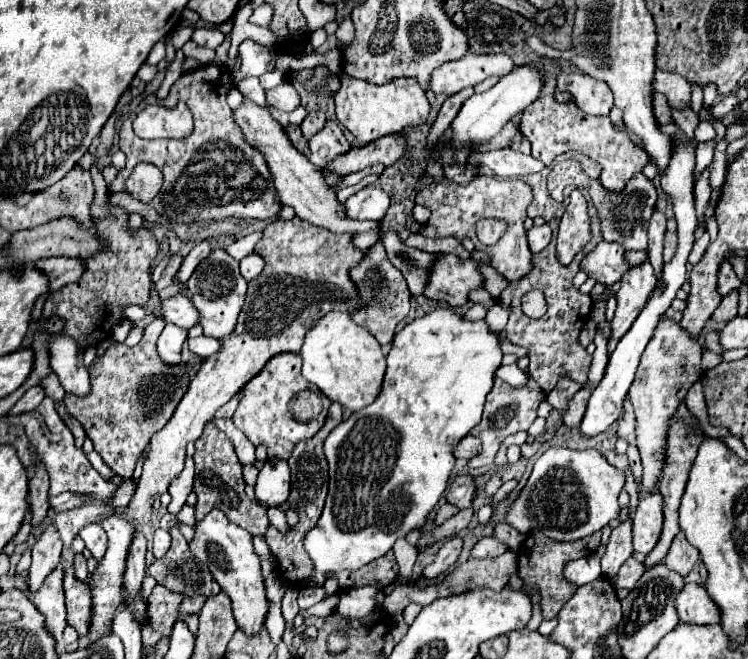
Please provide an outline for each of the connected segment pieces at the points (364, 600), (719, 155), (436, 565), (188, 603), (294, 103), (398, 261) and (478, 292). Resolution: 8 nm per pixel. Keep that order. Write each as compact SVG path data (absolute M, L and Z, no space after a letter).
M349 588L339 594L337 612L347 618L363 618L373 608L377 608L383 602L383 592L379 588Z
M702 106L700 117L703 120L708 121L714 127L716 131L716 144L714 148L713 161L710 168L710 185L712 189L721 187L725 182L725 176L727 173L727 162L725 159L726 149L728 142L725 139L726 127L719 120L711 120L709 113L705 106Z
M459 536L449 538L449 540L441 546L441 550L437 552L433 564L429 564L429 566L423 570L423 576L425 576L427 580L433 580L433 578L441 576L443 572L447 572L447 570L457 562L459 552L461 552L461 546L463 546L463 540L461 540Z
M203 596L183 598L181 608L179 608L179 614L181 614L181 616L187 616L187 614L199 614L199 612L201 612L201 608L203 608L203 602L205 602L205 598L203 598Z
M283 82L271 90L265 90L265 100L267 100L267 106L275 106L277 110L283 110L283 112L293 112L301 104L297 90L289 82Z
M383 232L381 244L385 246L391 264L405 276L409 292L413 296L419 296L427 284L427 276L435 260L435 254L427 254L405 246L395 232Z
M483 288L472 290L469 293L469 299L474 303L483 304L487 310L495 305L492 296Z

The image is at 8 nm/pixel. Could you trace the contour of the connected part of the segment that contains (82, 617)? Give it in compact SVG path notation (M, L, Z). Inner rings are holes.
M65 568L65 598L67 598L67 624L77 630L79 636L89 632L89 616L91 616L91 596L89 584L79 582L73 576L73 568Z

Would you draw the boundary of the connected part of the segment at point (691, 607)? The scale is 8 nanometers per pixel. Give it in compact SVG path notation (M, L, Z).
M685 584L681 592L677 594L677 600L673 602L679 614L679 624L717 624L721 620L721 614L713 600L709 600L703 586L697 584Z

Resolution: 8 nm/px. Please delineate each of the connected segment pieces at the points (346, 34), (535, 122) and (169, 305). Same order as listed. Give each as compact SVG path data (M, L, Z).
M343 18L343 22L339 24L335 36L337 36L337 40L341 40L341 42L347 44L347 42L353 40L353 32L355 32L355 28L353 28L353 24L351 24L351 18Z
M545 76L545 88L541 88L541 96L537 102L529 104L529 108L525 108L519 130L529 138L531 146L533 146L533 156L549 156L549 158L539 158L541 162L545 162L547 166L555 160L555 156L565 154L565 152L581 152L589 158L593 158L595 162L601 164L603 172L601 172L601 184L605 190L611 192L621 192L625 188L625 184L629 182L631 176L635 176L637 172L643 170L643 166L649 162L649 156L645 150L637 148L629 136L625 132L619 132L613 128L609 116L589 116L583 110L577 108L577 104L573 102L557 102L553 98L553 82L555 76Z
M175 294L167 300L159 300L153 308L155 318L163 318L169 324L177 324L181 328L193 328L199 320L199 314L191 300L183 294Z

